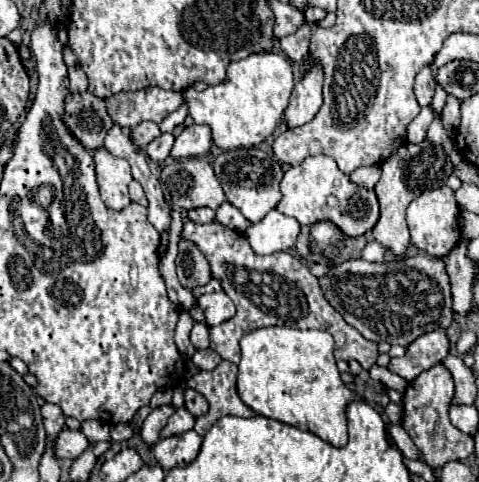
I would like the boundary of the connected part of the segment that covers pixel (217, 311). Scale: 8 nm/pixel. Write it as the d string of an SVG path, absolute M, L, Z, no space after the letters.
M213 291L213 293L205 293L197 299L199 307L205 313L205 323L209 327L213 325L221 325L229 319L235 317L235 303L227 297L225 291Z

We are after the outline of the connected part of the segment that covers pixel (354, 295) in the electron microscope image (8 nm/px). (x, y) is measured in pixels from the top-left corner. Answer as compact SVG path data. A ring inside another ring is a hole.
M429 255L389 263L349 259L341 265L333 265L327 275L319 277L319 285L329 305L343 315L347 325L375 343L387 341L407 347L423 333L447 329L453 323L453 299L445 265L441 259Z

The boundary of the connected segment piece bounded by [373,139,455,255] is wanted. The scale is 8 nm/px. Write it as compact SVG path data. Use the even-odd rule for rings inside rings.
M425 139L423 143L401 145L397 149L397 153L393 153L383 163L383 175L381 175L379 183L375 185L375 193L377 193L377 199L381 205L381 217L377 221L377 229L373 229L373 237L381 245L391 249L395 255L403 255L409 245L409 229L405 223L407 205L415 197L419 197L425 189L441 187L445 183L445 179L449 179L449 175L453 175L453 171L455 171L455 165L449 159L449 155L445 153L443 145L431 143L429 139ZM423 143L425 143L425 149L423 149Z

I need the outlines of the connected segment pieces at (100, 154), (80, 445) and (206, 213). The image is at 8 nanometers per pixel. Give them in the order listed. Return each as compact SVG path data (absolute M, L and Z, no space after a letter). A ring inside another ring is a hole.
M105 147L97 149L93 155L95 161L95 173L97 173L97 185L103 203L109 209L123 209L129 205L129 193L127 185L133 179L131 167L123 157L111 155Z
M63 429L57 437L57 445L53 447L59 459L77 459L89 447L87 437L81 431Z
M199 207L199 209L191 209L189 211L189 219L195 223L211 223L215 221L215 211L209 207Z

